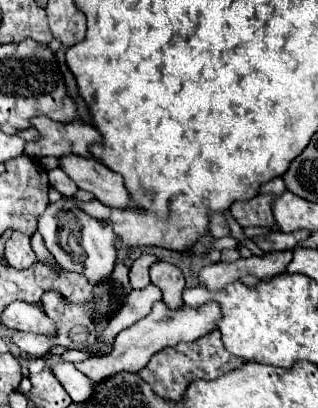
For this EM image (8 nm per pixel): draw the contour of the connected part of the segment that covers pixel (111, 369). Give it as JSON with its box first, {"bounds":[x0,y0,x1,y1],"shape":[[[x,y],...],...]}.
{"bounds":[75,302,219,384],"shape":[[[155,302],[149,316],[145,316],[143,320],[125,328],[123,332],[119,332],[119,336],[115,338],[115,348],[109,356],[91,356],[83,362],[77,362],[75,368],[79,372],[83,372],[87,378],[91,378],[95,384],[101,384],[103,380],[107,380],[119,372],[139,372],[149,362],[149,358],[153,354],[157,354],[159,350],[177,346],[177,342],[193,342],[201,336],[205,336],[207,332],[211,332],[215,328],[217,318],[219,318],[219,306],[215,302],[209,302],[209,304],[201,306],[199,310],[185,306],[183,310],[175,310],[175,312],[171,312],[163,302]]]}

